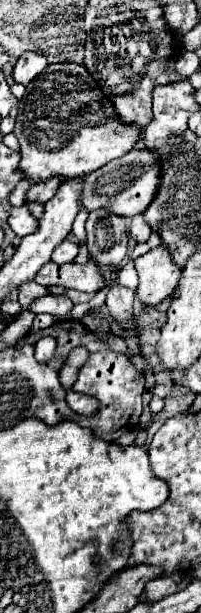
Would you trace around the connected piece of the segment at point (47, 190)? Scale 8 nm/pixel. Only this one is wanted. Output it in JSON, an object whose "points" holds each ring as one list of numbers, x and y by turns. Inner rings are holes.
{"points":[[50,179,50,181,46,181,46,183,36,183,36,185,32,185,32,187,26,191,26,199,24,199,26,205,32,203,32,201,36,201,36,203,46,203,46,201,50,201,50,199,54,197,54,193,58,191,60,181,62,181,62,179]]}

